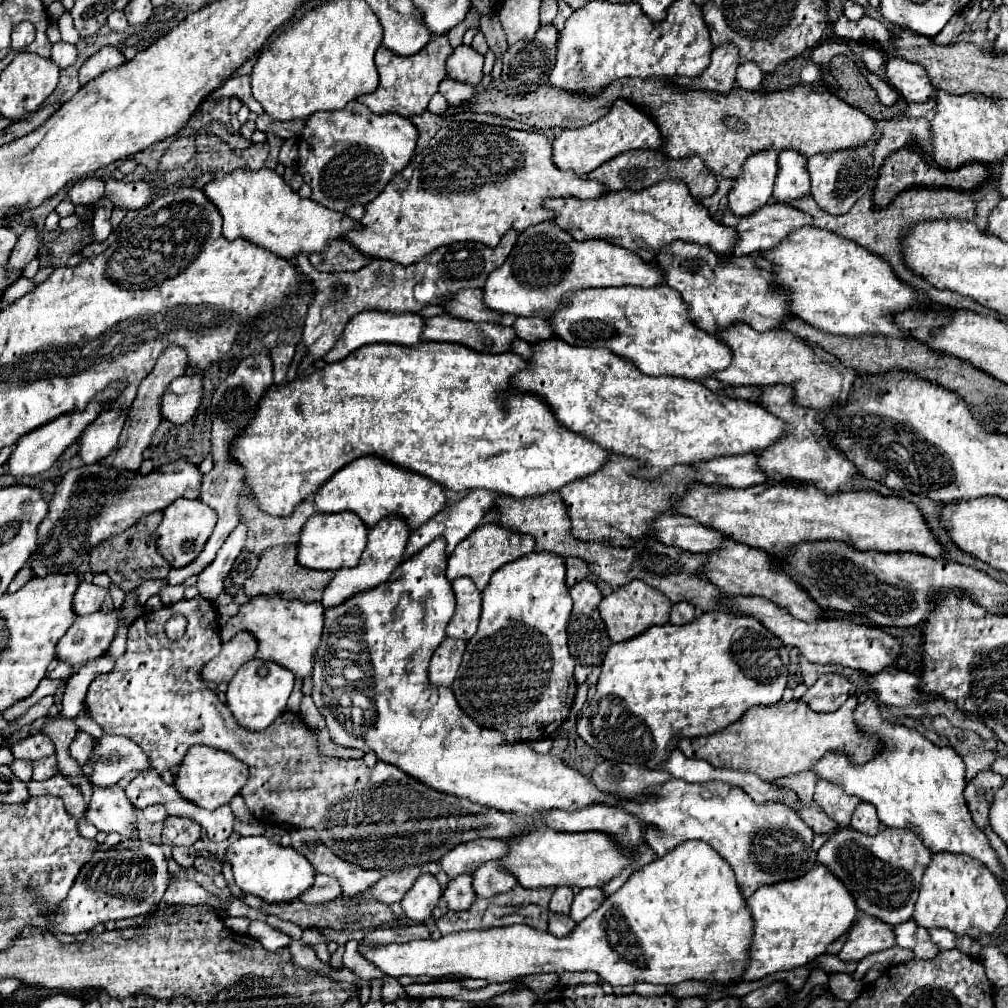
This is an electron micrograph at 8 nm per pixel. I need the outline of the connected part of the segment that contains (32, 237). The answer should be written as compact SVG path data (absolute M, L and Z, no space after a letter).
M26 230L18 238L18 242L16 242L16 246L14 246L12 254L10 254L8 268L6 268L6 276L12 282L16 282L18 276L22 276L22 268L30 260L34 260L38 256L38 250L40 250L40 232L38 230Z

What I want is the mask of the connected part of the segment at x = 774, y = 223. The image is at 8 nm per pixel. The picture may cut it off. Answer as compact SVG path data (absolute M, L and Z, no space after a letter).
M770 202L770 204L762 206L762 210L754 212L748 218L738 218L732 212L726 212L722 224L736 228L736 232L740 234L740 240L738 240L738 244L734 248L734 256L744 256L744 254L764 252L764 250L770 250L770 248L778 246L778 242L782 242L794 230L798 230L802 226L812 226L812 218L810 218L810 214L802 214L802 210L798 210L798 208L782 206L778 202Z

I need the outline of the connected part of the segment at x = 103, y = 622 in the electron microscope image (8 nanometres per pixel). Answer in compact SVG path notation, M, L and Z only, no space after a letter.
M136 588L134 590L128 590L124 594L124 604L122 608L116 608L116 610L110 610L110 612L94 612L94 614L86 614L86 616L78 616L76 622L70 626L70 630L60 638L56 650L58 650L58 658L60 660L66 660L70 662L72 666L80 664L80 662L86 662L86 660L94 660L94 658L100 658L108 646L112 644L116 632L120 630L120 626L130 626L140 614L144 612L142 604L138 602L138 594L136 594Z

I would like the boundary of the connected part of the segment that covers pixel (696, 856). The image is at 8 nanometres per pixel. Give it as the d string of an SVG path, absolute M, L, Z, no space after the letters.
M692 840L656 862L632 872L620 890L610 894L598 910L578 922L576 928L562 938L530 926L506 926L490 930L462 930L446 934L440 940L412 940L410 944L386 944L374 948L360 946L360 954L392 978L462 974L466 978L482 978L486 982L508 982L518 976L544 972L596 972L610 986L628 986L636 982L678 984L692 978L706 982L736 982L746 966L750 938L752 918L728 862L706 842Z

